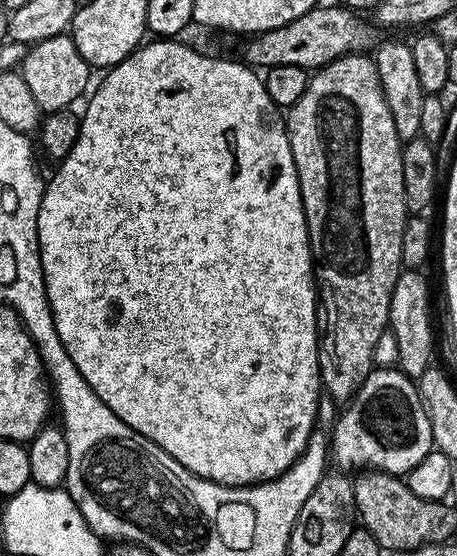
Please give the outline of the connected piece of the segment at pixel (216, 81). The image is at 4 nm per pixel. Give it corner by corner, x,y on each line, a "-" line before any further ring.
153,38
148,42
142,43
130,54
126,60
119,62
115,67
108,69
101,80
101,85
97,89
92,89
88,97
89,105
85,108
85,116
80,117
81,129
79,138
75,146
65,155
64,160
56,165
57,173
53,177
48,177
45,184
45,192
41,195
41,205
39,206
39,218
37,219
37,248
41,252
41,269
45,275
45,289
49,305
55,318
55,330
59,330
59,338
71,354
71,362
79,366
79,374
99,394
99,398
109,409
112,410
131,430
143,434
155,446
167,450
179,466
187,466
191,474
195,474
204,480
214,480
227,486
247,486
248,484
263,484
266,480
273,480
276,476
281,476
291,467
296,460
303,454
307,442
313,433
313,425
319,417
317,411
317,399
323,396
321,386
321,371
317,361
317,349
319,347
319,331
317,332
317,292
313,289
315,285
315,269
313,266
313,252
309,249
309,227
305,221
305,204
301,201
301,191
299,190
299,178
295,170
295,162
291,154
289,145
289,131
285,128
285,121
282,113
276,104
271,102
271,98
265,89
265,81
254,69
244,63
233,60
216,60
213,56
204,56
201,52
196,52
193,48
188,48
177,38

